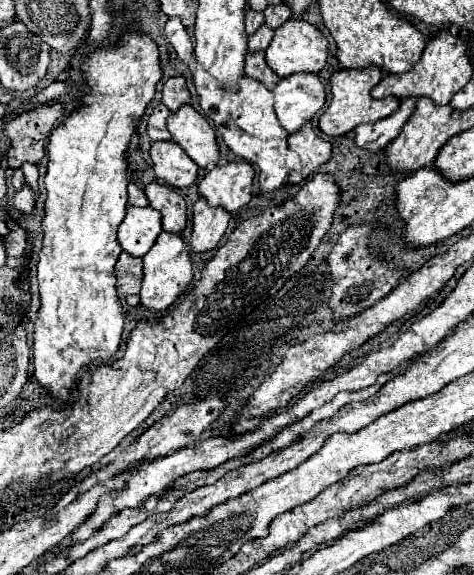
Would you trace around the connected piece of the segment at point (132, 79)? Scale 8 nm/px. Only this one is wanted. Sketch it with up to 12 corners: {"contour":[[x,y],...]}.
{"contour":[[129,33],[51,131],[35,379],[67,401],[123,333],[125,151],[161,79]]}

